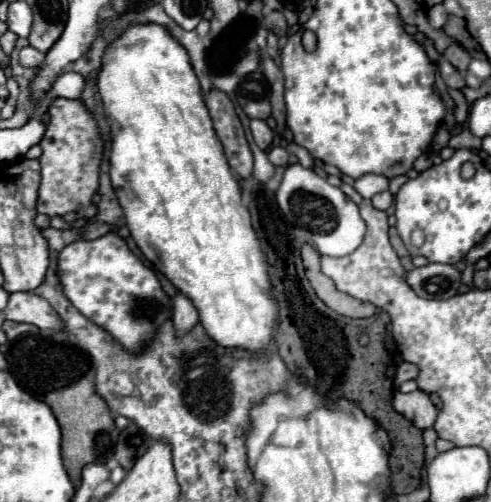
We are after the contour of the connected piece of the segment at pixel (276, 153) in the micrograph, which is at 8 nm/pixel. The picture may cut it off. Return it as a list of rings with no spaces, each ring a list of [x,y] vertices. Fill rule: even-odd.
[[[281,146],[269,150],[269,160],[271,160],[275,166],[287,166],[287,156],[289,156],[287,150],[283,150]]]

